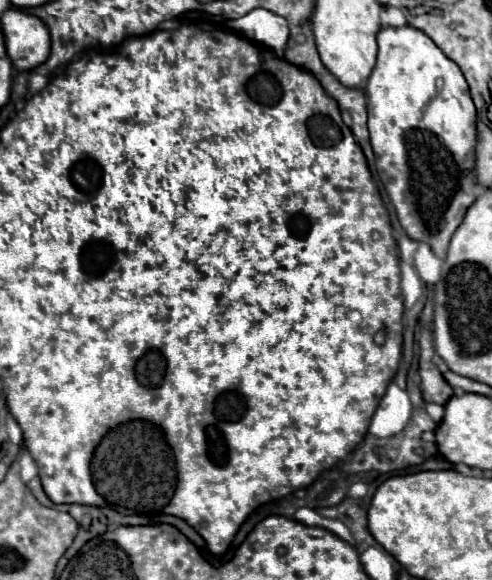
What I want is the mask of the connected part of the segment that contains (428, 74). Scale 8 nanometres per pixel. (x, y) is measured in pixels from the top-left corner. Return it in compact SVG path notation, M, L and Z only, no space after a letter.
M384 26L378 30L378 60L364 86L368 96L368 130L376 154L376 168L396 208L398 220L412 240L426 242L438 258L446 258L450 236L466 208L476 200L474 140L476 108L468 84L458 68L422 30L414 26Z

